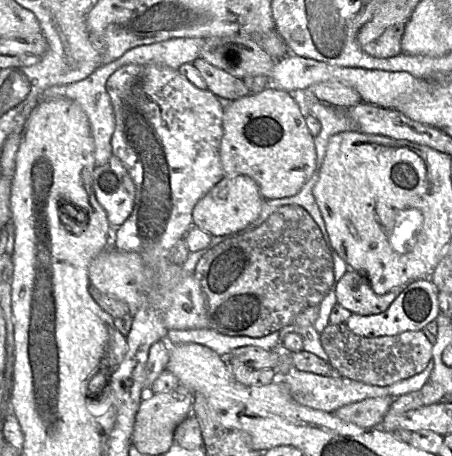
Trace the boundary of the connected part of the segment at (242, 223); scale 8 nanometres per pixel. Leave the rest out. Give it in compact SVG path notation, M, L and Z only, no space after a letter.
M225 175L195 205L192 211L193 225L211 236L238 235L257 220L263 201L257 183L251 177Z

